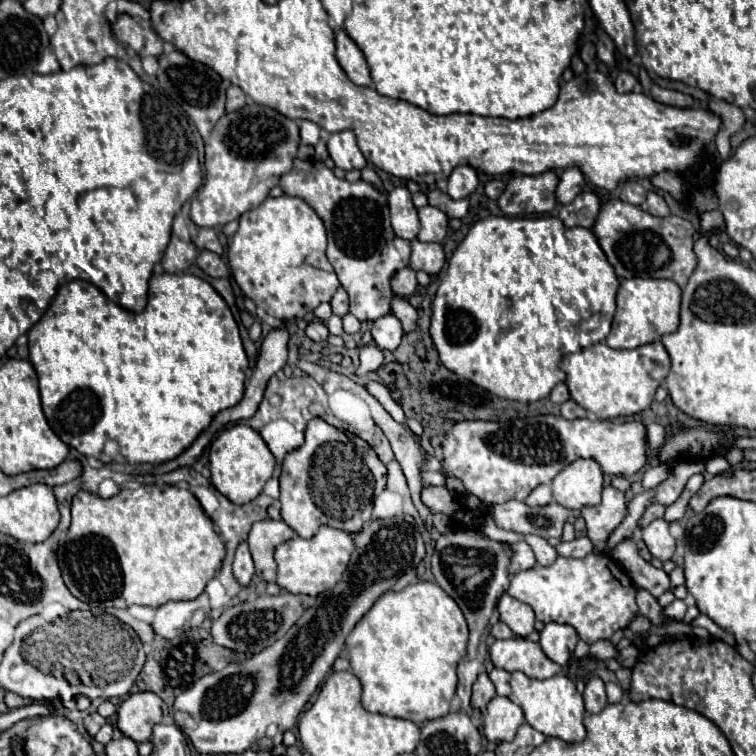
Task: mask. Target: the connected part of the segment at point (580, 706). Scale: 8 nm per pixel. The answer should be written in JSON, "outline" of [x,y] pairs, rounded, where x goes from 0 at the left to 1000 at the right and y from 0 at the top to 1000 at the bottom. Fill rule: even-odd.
{"outline":[[[690,889],[677,892],[677,929],[693,939],[696,955],[722,974],[735,974],[746,981],[770,981],[775,976],[772,963],[772,929],[770,918],[765,918],[759,902],[746,894],[735,892],[725,899],[704,899]]]}

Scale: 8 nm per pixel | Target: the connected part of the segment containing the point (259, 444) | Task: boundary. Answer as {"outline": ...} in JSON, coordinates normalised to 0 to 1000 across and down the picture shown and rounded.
{"outline":[[[312,561],[299,566],[278,590],[278,638],[283,646],[296,653],[310,667],[328,667],[333,664],[349,646],[349,640],[362,630],[365,606],[347,582],[347,577],[323,561]]]}

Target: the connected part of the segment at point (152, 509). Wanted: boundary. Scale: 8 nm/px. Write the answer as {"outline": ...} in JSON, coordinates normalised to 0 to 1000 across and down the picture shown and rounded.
{"outline":[[[185,643],[180,648],[161,648],[159,653],[138,661],[132,659],[130,653],[122,653],[122,651],[103,651],[95,661],[95,693],[90,698],[90,706],[85,712],[85,717],[79,720],[79,728],[77,728],[77,743],[79,743],[79,754],[82,754],[82,765],[85,765],[85,772],[90,775],[90,780],[108,796],[124,802],[124,804],[169,804],[175,799],[188,799],[188,802],[214,802],[220,796],[228,796],[228,794],[257,794],[259,788],[265,788],[275,772],[275,767],[280,767],[288,757],[288,751],[294,749],[299,738],[299,725],[296,725],[296,717],[291,714],[291,709],[286,706],[283,701],[283,690],[270,680],[265,664],[259,661],[259,656],[251,651],[251,648],[241,648],[235,643]]]}

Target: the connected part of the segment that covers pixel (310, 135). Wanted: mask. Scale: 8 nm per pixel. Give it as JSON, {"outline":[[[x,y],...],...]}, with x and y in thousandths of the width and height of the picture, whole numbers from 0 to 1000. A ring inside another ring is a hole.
{"outline":[[[397,159],[397,188],[415,193],[423,185],[423,167],[410,159]]]}

